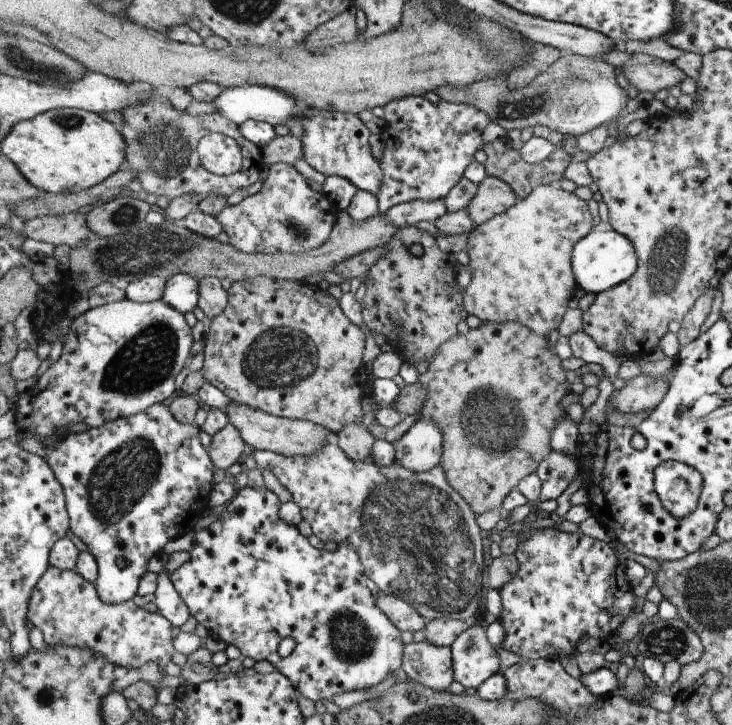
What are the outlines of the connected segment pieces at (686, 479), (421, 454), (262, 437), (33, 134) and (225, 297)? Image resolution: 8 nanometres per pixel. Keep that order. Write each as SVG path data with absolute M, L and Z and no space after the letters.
M677 461L663 462L655 468L653 482L663 508L671 516L685 518L685 514L695 510L702 479L691 466Z
M418 416L417 423L394 443L396 462L413 472L427 472L441 465L444 435L441 426L425 422Z
M231 400L227 416L229 422L239 428L245 443L252 446L254 450L272 451L287 457L315 454L317 450L321 450L325 444L328 444L329 434L332 433L325 426L317 426L315 422L277 417L263 412L263 410L254 410L251 406L239 404L239 402L234 402L233 400Z
M77 108L51 110L19 123L1 147L2 155L7 156L35 187L53 194L77 194L91 189L124 168L127 160L127 142L119 127L103 120L99 114Z
M206 277L200 280L198 308L205 316L213 320L219 317L228 305L230 305L229 294L219 278Z

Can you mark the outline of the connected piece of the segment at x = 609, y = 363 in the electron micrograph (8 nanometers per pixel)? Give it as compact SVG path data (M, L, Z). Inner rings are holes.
M584 331L573 334L570 338L570 348L573 356L581 359L585 363L596 363L607 372L608 377L615 378L619 374L619 368L623 364L623 356L610 354L607 350L602 350L593 338Z

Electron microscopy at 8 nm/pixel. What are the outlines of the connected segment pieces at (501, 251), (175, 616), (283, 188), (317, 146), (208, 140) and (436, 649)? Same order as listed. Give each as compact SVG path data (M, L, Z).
M540 185L533 190L528 198L519 200L515 206L507 210L507 213L499 214L499 216L495 216L491 221L485 222L481 226L477 225L477 230L471 232L468 236L468 248L465 251L470 259L470 263L467 266L472 275L472 281L465 289L464 294L464 304L469 315L478 317L482 323L497 322L497 324L505 324L507 322L521 322L521 324L525 324L527 328L531 328L531 330L536 334L541 334L541 336L549 336L551 330L559 331L565 314L569 311L569 300L573 298L573 286L577 286L574 267L572 266L575 246L593 230L593 216L591 216L591 210L587 210L588 208L589 204L585 200L581 200L581 198L571 192L565 192L561 188L553 188L550 185Z
M160 572L157 584L154 600L158 609L157 612L165 616L172 623L172 626L183 626L192 616L189 606L177 591L173 580L169 575Z
M273 164L263 188L240 204L225 207L216 218L221 220L224 238L243 253L286 252L307 254L323 246L338 222L339 210L322 192L314 191L296 166Z
M313 109L303 122L305 134L301 139L305 148L306 160L318 172L347 178L359 191L379 194L383 188L383 174L380 162L371 152L371 130L357 114L329 112Z
M210 133L202 139L199 156L203 168L220 177L229 177L242 170L241 147L237 140L222 133Z
M428 641L410 643L406 646L406 653L402 666L408 678L421 686L429 687L434 691L448 691L455 681L453 668L453 654L451 647L436 646Z

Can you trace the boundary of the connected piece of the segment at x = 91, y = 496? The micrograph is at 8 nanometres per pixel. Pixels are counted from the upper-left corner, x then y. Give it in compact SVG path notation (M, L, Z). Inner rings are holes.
M153 404L151 408L127 416L127 418L119 418L101 426L82 426L69 432L63 441L56 444L48 455L47 462L51 466L51 470L55 472L59 483L62 484L67 498L67 514L69 514L70 530L79 537L87 546L97 560L99 575L95 580L95 585L99 597L106 604L124 604L131 601L138 594L138 588L142 582L143 576L147 574L147 566L149 560L153 557L163 556L163 550L167 546L169 540L181 538L181 536L190 536L194 533L197 522L203 518L203 514L210 507L210 499L212 491L214 490L215 480L215 464L212 462L210 452L201 444L199 432L203 431L201 427L191 424L179 422L177 418L171 413L169 407L165 404Z

